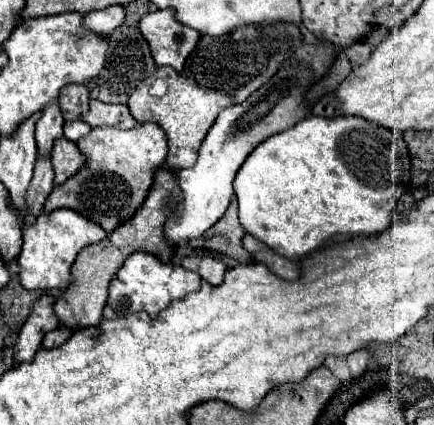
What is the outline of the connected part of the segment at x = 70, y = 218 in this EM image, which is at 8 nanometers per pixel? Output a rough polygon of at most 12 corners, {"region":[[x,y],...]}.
{"region":[[57,209],[23,227],[25,289],[71,283],[77,253],[107,233]]}

